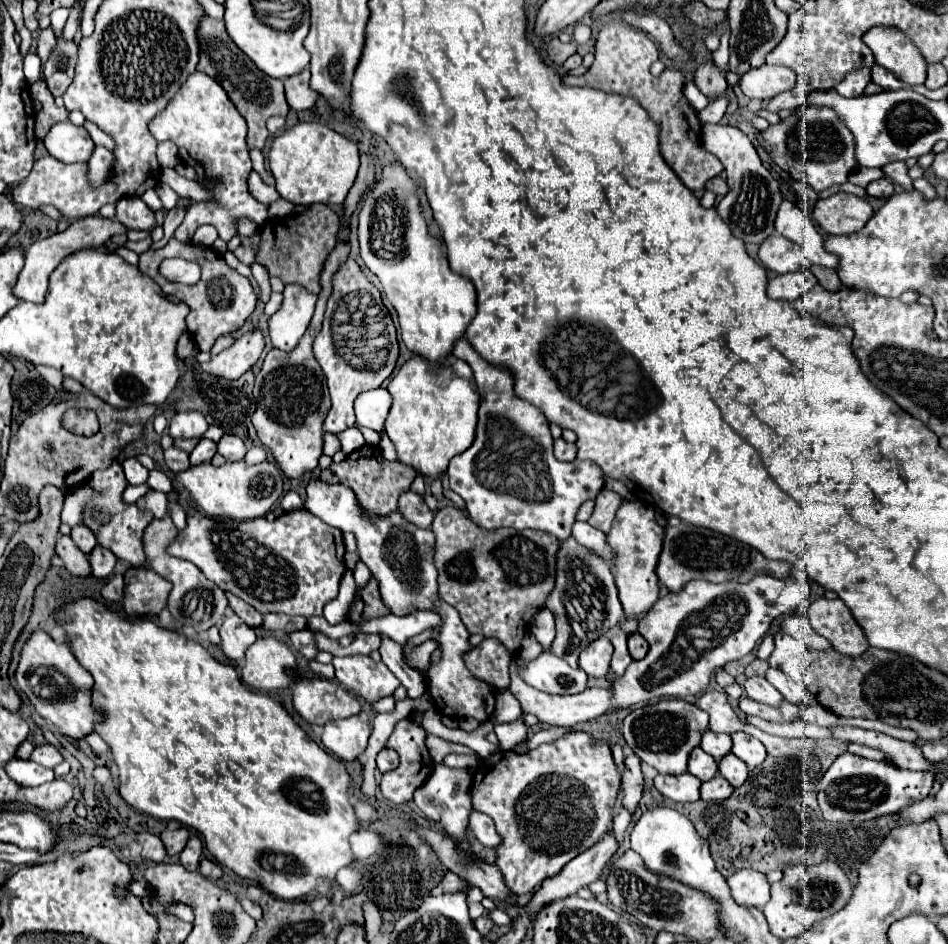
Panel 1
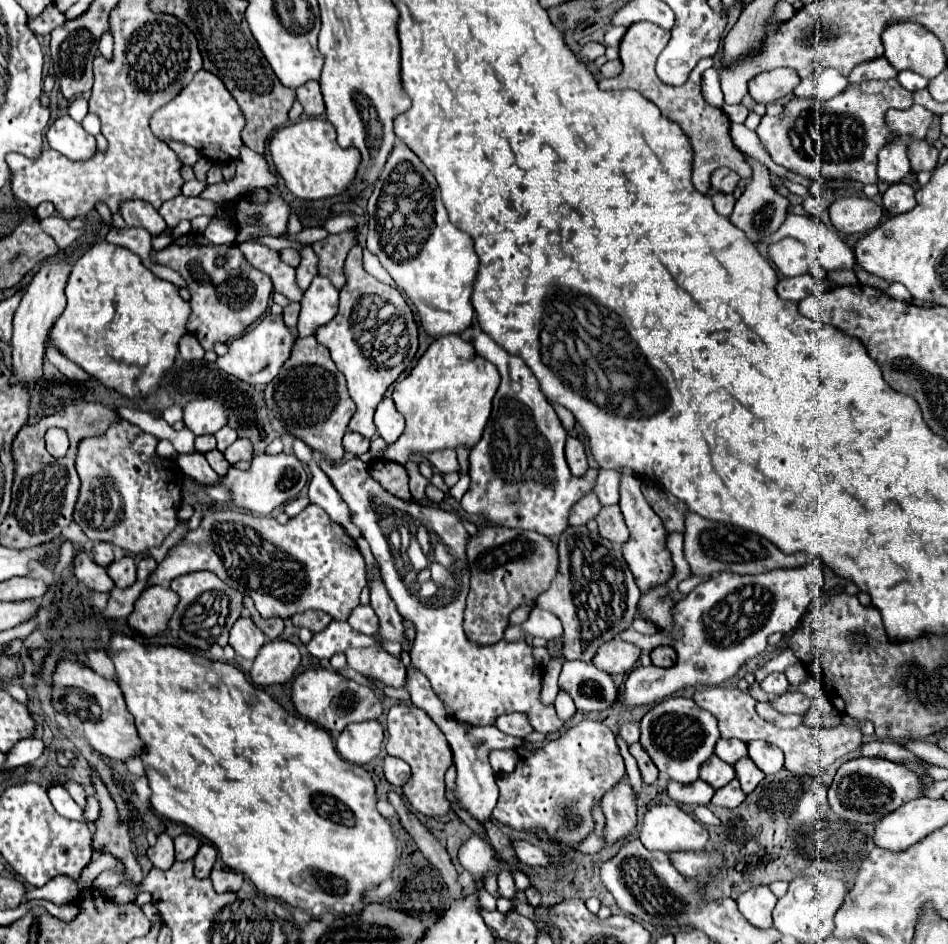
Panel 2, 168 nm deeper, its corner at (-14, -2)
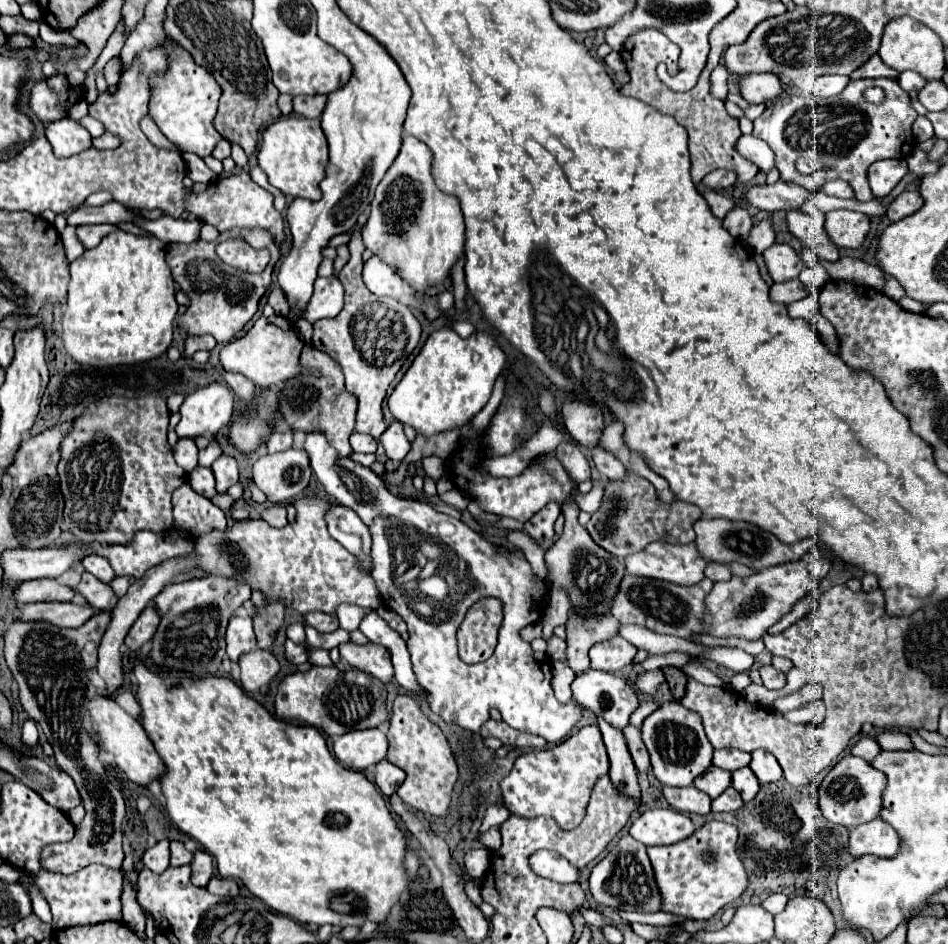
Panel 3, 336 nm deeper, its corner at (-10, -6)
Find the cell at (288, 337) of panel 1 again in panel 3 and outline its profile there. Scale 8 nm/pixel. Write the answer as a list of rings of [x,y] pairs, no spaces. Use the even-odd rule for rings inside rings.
[[[336,276],[318,278],[314,282],[314,294],[304,308],[304,318],[308,322],[316,322],[322,318],[334,318],[342,310],[342,296],[344,288]]]

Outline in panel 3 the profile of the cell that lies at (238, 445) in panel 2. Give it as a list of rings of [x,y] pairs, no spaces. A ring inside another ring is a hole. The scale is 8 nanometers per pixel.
[[[220,456],[212,464],[212,472],[216,476],[216,490],[220,494],[238,482],[238,462],[234,456]]]

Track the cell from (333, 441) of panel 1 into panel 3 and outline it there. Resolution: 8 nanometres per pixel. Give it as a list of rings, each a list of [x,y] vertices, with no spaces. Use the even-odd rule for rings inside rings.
[[[354,432],[350,436],[350,446],[352,446],[352,452],[376,452],[378,442],[372,436],[364,436],[364,434]]]

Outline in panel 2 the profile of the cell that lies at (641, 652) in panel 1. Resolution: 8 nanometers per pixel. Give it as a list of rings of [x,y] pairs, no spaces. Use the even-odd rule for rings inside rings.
[[[660,646],[660,648],[654,648],[652,650],[650,658],[652,658],[652,664],[654,666],[668,668],[668,666],[672,666],[676,662],[676,652],[674,652],[672,646]]]

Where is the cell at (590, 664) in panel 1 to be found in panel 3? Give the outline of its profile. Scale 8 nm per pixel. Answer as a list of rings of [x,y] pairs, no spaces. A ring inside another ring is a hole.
[[[618,636],[618,638],[610,638],[606,642],[592,646],[590,666],[594,670],[618,672],[624,666],[630,666],[634,662],[634,656],[636,656],[636,648],[628,640]]]

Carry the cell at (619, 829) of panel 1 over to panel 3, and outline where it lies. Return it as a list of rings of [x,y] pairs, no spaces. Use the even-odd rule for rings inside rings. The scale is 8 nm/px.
[[[586,670],[586,672],[576,674],[576,678],[572,682],[572,700],[578,706],[582,706],[582,708],[594,712],[596,716],[604,718],[616,730],[622,730],[624,726],[628,726],[630,714],[640,704],[638,702],[638,694],[632,690],[632,686],[624,678],[608,674],[608,672],[600,672],[600,670]]]

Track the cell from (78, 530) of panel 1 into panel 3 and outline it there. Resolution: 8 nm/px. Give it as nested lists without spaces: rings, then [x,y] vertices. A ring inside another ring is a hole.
[[[88,554],[82,560],[82,566],[84,566],[86,572],[94,574],[102,582],[110,582],[116,576],[114,570],[112,570],[112,566],[110,566],[110,562],[104,556],[98,556],[98,554]]]

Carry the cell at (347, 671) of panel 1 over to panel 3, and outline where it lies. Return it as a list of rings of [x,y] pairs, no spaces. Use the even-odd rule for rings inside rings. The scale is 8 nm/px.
[[[346,642],[344,646],[340,646],[340,656],[352,668],[372,674],[374,678],[378,678],[384,684],[388,684],[394,678],[390,654],[388,654],[388,650],[384,650],[384,646],[376,646],[376,644],[358,646],[354,642]]]

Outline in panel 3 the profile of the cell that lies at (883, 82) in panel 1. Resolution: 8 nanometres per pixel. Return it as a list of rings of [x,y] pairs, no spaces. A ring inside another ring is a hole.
[[[906,70],[906,72],[902,72],[900,76],[898,76],[898,84],[902,86],[902,90],[906,90],[906,92],[918,92],[918,90],[922,90],[922,86],[926,84],[926,80],[924,78],[920,78],[920,74],[916,74],[916,72],[912,72],[912,70]]]

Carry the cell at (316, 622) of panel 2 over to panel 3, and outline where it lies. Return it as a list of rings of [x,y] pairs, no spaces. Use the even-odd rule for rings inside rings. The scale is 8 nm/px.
[[[312,612],[304,616],[304,626],[312,626],[318,632],[332,632],[338,628],[338,618],[324,612]]]

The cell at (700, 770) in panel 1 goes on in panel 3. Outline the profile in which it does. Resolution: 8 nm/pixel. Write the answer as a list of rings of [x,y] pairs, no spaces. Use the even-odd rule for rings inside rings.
[[[710,766],[704,774],[694,780],[694,786],[706,792],[710,798],[718,798],[730,786],[730,772],[720,770],[718,766]]]

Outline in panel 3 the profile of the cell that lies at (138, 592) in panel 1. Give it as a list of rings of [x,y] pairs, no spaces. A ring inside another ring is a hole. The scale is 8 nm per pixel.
[[[146,606],[140,612],[138,620],[132,624],[132,628],[130,628],[130,632],[124,640],[126,648],[128,650],[138,650],[144,642],[148,642],[154,636],[158,624],[160,624],[160,612],[156,610],[156,606]]]

